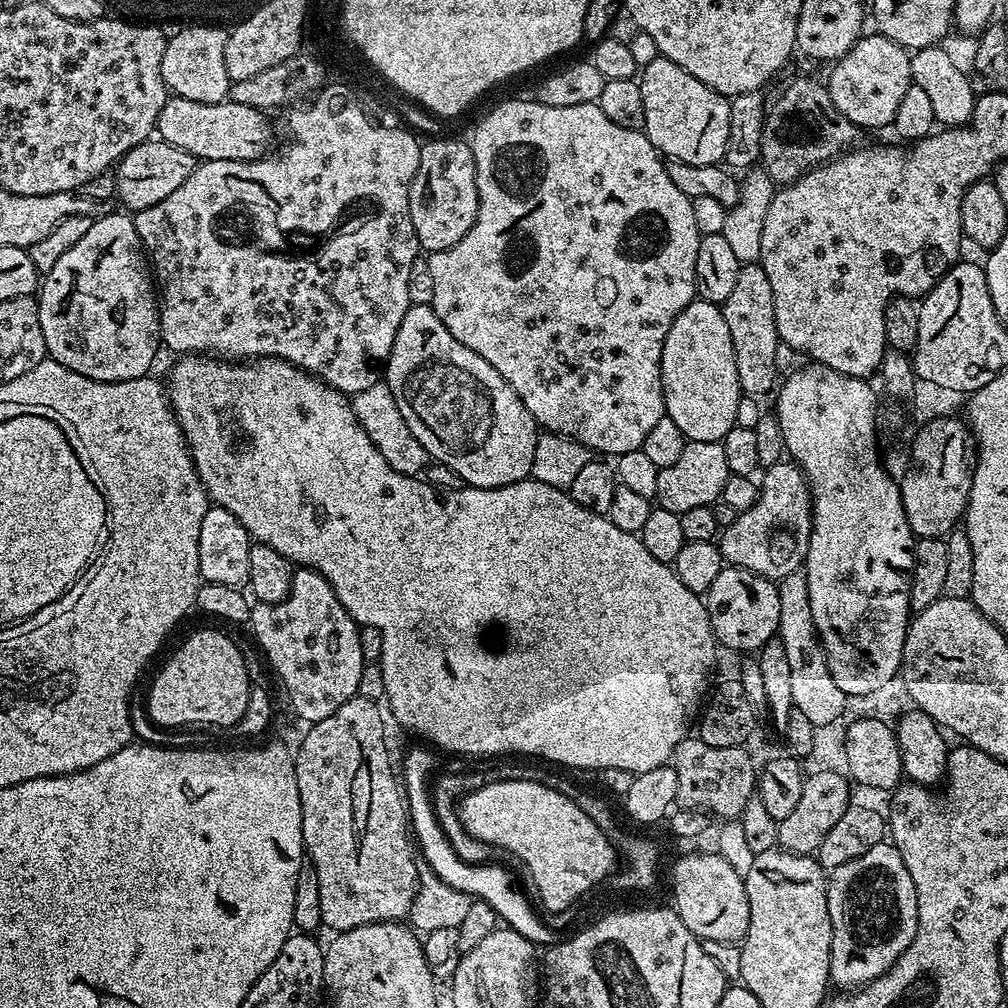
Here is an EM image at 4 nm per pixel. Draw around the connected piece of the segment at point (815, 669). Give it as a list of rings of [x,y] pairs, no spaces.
[[[803,571],[786,574],[786,578],[778,581],[778,638],[782,642],[782,650],[786,650],[786,659],[790,661],[790,694],[792,695],[792,706],[802,710],[810,718],[815,727],[826,726],[841,719],[844,707],[850,704],[850,698],[840,687],[838,682],[830,674],[828,659],[824,653],[824,646],[820,637],[816,635],[814,626],[814,614],[810,614],[810,590],[808,580]]]

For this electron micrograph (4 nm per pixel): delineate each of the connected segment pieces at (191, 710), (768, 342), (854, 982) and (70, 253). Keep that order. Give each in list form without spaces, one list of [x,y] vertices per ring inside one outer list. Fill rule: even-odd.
[[[204,628],[190,633],[184,645],[153,678],[148,692],[148,712],[153,722],[164,728],[180,728],[183,724],[236,726],[246,710],[252,685],[253,681],[248,680],[248,664],[239,646],[226,633]]]
[[[741,263],[734,290],[730,298],[726,298],[722,311],[730,329],[730,342],[734,342],[734,366],[738,366],[741,393],[764,398],[768,391],[771,393],[777,387],[776,359],[782,353],[782,345],[774,318],[774,290],[770,290],[770,278],[766,278],[766,270],[761,264]]]
[[[890,842],[870,846],[862,858],[831,869],[827,882],[832,927],[830,980],[840,990],[862,988],[884,974],[914,940],[918,930],[914,882]]]
[[[120,212],[93,219],[90,230],[54,262],[38,288],[42,338],[46,338],[48,356],[98,382],[126,382],[149,375],[156,360],[156,347],[159,349],[162,344],[158,296],[144,245],[138,238],[135,219]]]

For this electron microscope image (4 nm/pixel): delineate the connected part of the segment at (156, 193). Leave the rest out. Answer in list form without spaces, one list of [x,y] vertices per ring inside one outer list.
[[[149,138],[143,144],[134,146],[115,165],[115,195],[118,200],[120,196],[121,202],[125,204],[125,206],[123,205],[125,209],[132,208],[128,210],[133,213],[141,212],[162,202],[162,198],[166,198],[166,194],[174,194],[174,190],[178,190],[178,186],[182,186],[182,182],[186,182],[186,178],[190,178],[197,163],[196,157],[186,150],[173,144],[167,144],[165,140],[159,138]]]

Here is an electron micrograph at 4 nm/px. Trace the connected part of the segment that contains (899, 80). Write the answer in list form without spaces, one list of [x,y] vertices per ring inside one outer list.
[[[879,34],[861,35],[846,55],[831,65],[826,87],[837,110],[857,129],[888,128],[898,114],[898,105],[912,85],[909,49]]]

